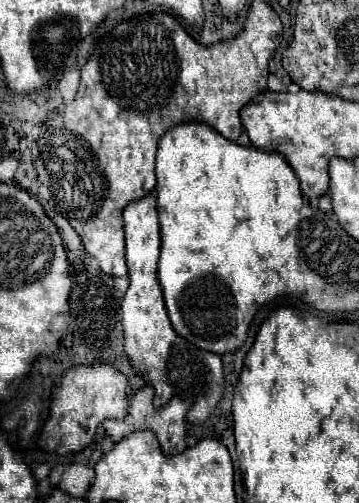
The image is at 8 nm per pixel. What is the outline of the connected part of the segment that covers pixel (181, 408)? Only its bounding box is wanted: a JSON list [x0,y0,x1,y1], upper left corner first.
[104,386,192,456]

